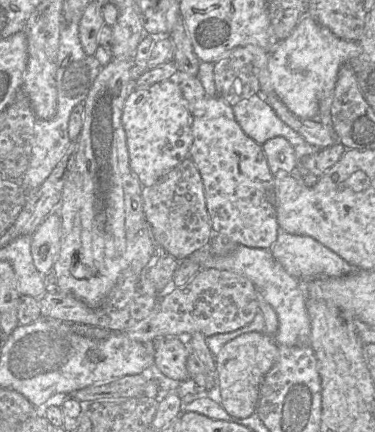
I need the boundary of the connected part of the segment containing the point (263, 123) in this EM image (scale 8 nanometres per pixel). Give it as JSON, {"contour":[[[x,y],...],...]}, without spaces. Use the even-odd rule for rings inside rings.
{"contour":[[[260,93],[241,100],[232,109],[243,132],[259,145],[273,137],[284,137],[294,147],[298,155],[298,164],[302,158],[312,156],[323,149],[306,143],[297,132],[276,115]]]}

